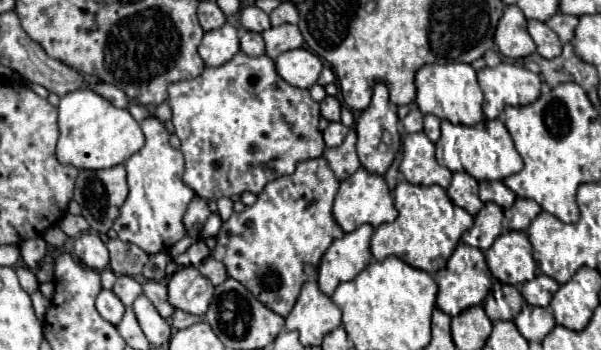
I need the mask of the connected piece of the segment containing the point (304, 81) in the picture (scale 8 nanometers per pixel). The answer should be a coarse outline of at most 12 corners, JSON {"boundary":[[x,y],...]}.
{"boundary":[[306,49],[276,59],[286,83],[310,89],[322,61]]}

